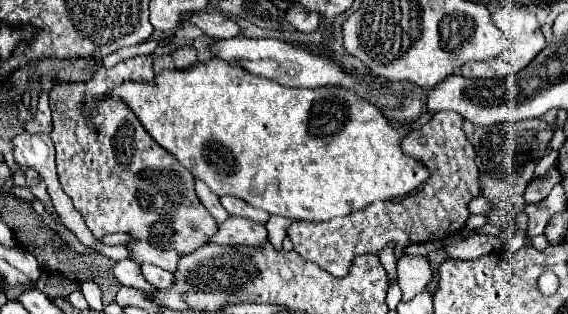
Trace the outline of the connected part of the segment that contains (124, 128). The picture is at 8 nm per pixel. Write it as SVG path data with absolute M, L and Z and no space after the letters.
M152 56L128 58L112 68L98 68L86 82L56 82L50 90L52 108L52 132L50 138L56 148L56 168L62 190L72 198L74 208L82 214L84 222L96 238L112 232L124 232L136 240L146 240L154 248L170 248L180 256L204 246L214 232L218 232L216 220L206 212L194 192L194 176L160 144L148 136L140 120L134 118L126 102L110 96L114 84L122 82L148 82L152 80Z

